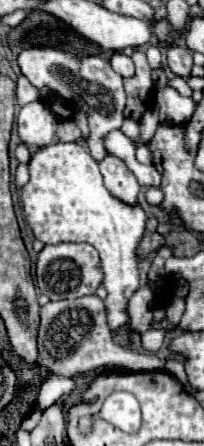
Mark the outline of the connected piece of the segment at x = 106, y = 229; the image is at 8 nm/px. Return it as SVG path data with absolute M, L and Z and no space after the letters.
M55 142L45 148L37 148L29 160L29 182L21 190L23 214L27 224L33 230L33 236L43 244L61 244L61 242L87 242L101 254L103 268L103 286L107 288L105 314L109 330L119 330L129 324L129 300L139 290L139 270L135 248L145 230L145 212L139 204L125 204L117 200L103 184L97 160L89 154L83 144L77 142Z

